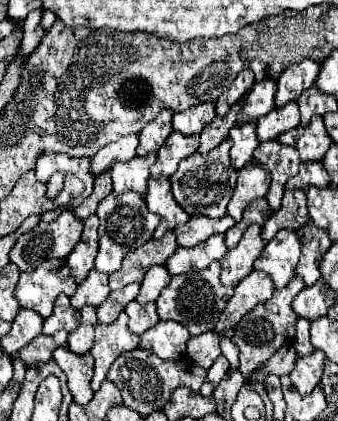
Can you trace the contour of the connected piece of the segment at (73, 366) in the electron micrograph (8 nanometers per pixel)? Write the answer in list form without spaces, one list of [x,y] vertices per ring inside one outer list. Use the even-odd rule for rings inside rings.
[[[57,347],[53,351],[53,359],[61,367],[61,371],[69,379],[69,391],[73,399],[81,405],[89,403],[93,399],[91,391],[91,377],[93,377],[93,357],[89,353],[75,355],[67,347]]]

